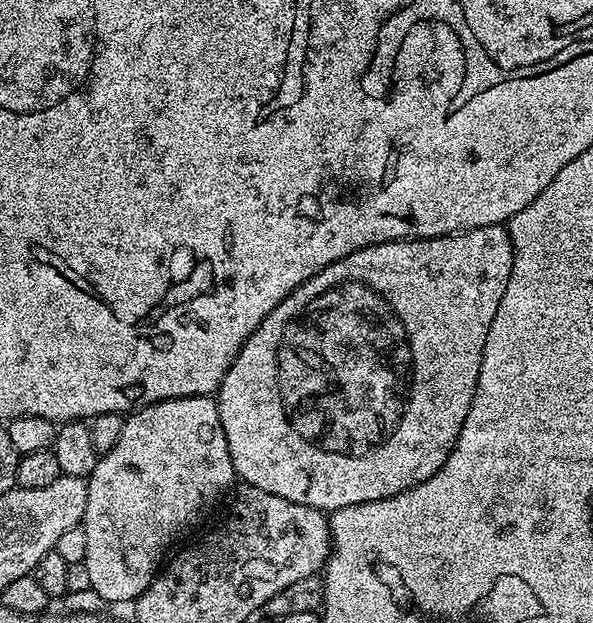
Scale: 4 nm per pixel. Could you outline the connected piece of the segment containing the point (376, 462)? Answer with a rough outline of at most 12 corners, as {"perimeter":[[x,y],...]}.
{"perimeter":[[501,224],[313,274],[217,389],[244,485],[330,514],[437,474]]}

